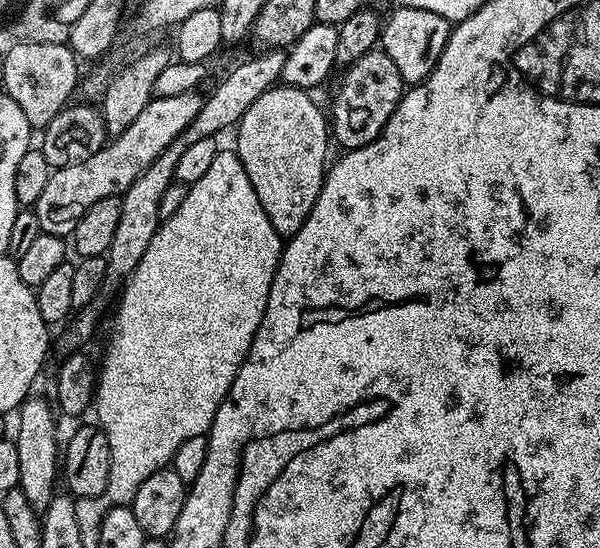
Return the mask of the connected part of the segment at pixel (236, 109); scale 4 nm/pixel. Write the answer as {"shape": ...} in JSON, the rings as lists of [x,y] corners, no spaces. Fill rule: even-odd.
{"shape":[[[265,49],[253,59],[247,59],[244,63],[239,63],[215,88],[204,98],[201,105],[201,113],[197,113],[197,117],[193,117],[193,121],[185,128],[179,136],[173,141],[173,145],[169,145],[169,149],[165,149],[165,153],[161,153],[161,157],[157,157],[157,161],[153,161],[153,165],[149,165],[149,169],[145,169],[145,173],[141,173],[137,177],[137,181],[133,181],[133,185],[129,185],[129,189],[123,192],[121,196],[121,218],[117,220],[117,233],[113,233],[113,245],[109,245],[107,254],[107,272],[103,278],[104,284],[109,288],[122,288],[125,280],[133,273],[133,269],[137,265],[137,261],[141,261],[141,257],[145,257],[145,249],[149,249],[149,241],[153,241],[153,233],[157,233],[161,222],[159,210],[161,209],[161,197],[165,197],[165,189],[169,189],[169,185],[176,182],[175,166],[181,153],[185,153],[185,149],[189,145],[195,144],[196,141],[209,139],[218,136],[218,131],[234,128],[238,124],[239,118],[245,113],[245,109],[249,109],[249,105],[253,105],[253,101],[257,101],[257,97],[261,97],[261,93],[265,93],[270,87],[276,86],[285,69],[285,57],[287,51],[283,49]]]}

